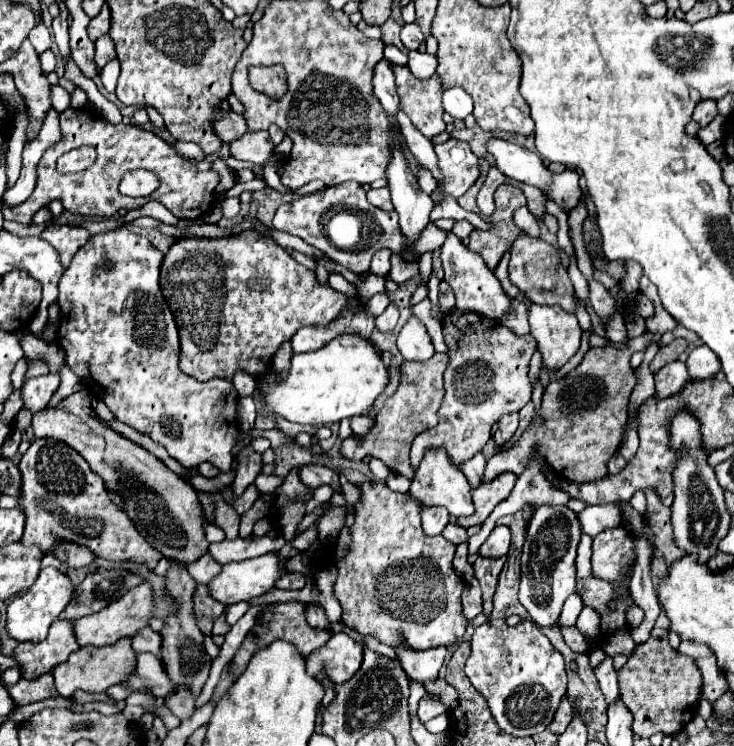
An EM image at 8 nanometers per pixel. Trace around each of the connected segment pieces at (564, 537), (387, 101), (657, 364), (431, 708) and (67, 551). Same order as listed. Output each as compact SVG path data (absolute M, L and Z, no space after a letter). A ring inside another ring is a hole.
M541 505L527 531L521 555L519 603L527 609L539 627L555 627L559 623L565 599L575 593L575 555L581 539L581 527L575 511L565 505Z
M381 59L375 65L373 93L377 95L377 99L381 101L385 111L393 117L399 109L399 95L395 91L395 75L393 75L393 69L391 69L391 61L387 61L387 59Z
M675 339L673 343L669 343L667 347L661 347L659 351L657 351L657 355L655 355L655 359L651 361L651 365L649 365L649 369L651 369L651 373L657 373L663 365L667 365L667 363L671 363L671 361L675 361L683 351L687 349L687 341L685 339Z
M425 693L425 695L421 697L421 701L419 701L419 707L417 707L417 717L419 717L419 721L425 723L425 721L429 721L429 719L441 715L441 713L445 713L445 705L443 705L441 701L437 701L437 699L431 699L431 697Z
M61 543L55 553L59 553L59 561L67 563L71 569L83 569L89 567L95 561L95 555L81 545L71 545L71 543Z

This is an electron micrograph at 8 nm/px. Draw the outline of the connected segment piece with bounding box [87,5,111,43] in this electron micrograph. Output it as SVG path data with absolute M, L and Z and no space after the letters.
M103 5L103 9L101 9L101 13L95 17L95 19L91 19L91 23L87 25L87 35L91 37L91 41L95 43L99 37L103 37L103 35L107 35L109 33L109 27L111 27L111 11L109 11L109 7L107 5Z

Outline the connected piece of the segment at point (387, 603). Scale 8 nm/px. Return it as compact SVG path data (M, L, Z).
M357 483L361 489L361 499L353 505L355 525L349 527L351 543L345 557L317 557L317 567L337 567L337 579L333 583L335 599L343 609L343 623L361 635L373 635L381 643L395 647L395 641L403 637L411 649L431 649L439 645L453 645L463 641L467 627L461 615L461 591L463 579L453 569L455 545L447 539L429 537L421 529L421 501L411 497L411 493L391 491L385 483Z

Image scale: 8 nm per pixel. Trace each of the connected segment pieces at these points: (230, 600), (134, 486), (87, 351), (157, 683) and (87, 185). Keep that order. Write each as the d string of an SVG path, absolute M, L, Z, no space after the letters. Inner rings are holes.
M277 553L227 563L223 565L223 571L207 583L209 597L227 607L249 601L257 595L271 591L283 569L285 563L279 563Z
M77 391L67 397L67 405L43 409L33 415L33 431L37 437L49 437L71 445L85 457L91 471L103 477L107 489L117 491L127 499L125 513L137 527L137 531L165 557L173 557L185 563L195 563L209 549L203 529L203 511L197 499L197 491L179 475L175 475L163 461L151 455L147 449L131 443L113 429L105 427L91 415L91 393Z
M125 227L93 235L77 251L59 282L57 300L63 309L59 323L59 345L67 353L67 367L81 377L83 383L87 383L87 389L99 393L117 421L149 435L185 469L209 461L225 473L231 469L233 447L239 435L239 395L235 393L231 381L223 381L221 377L197 381L179 369L179 333L173 313L159 287L161 263L163 253L157 251L145 237L135 235Z
M137 653L137 667L131 677L125 679L131 691L151 691L157 697L167 697L177 689L163 669L163 659L151 653Z
M69 107L59 115L61 139L51 145L41 158L41 163L37 167L37 187L33 195L15 207L7 207L3 203L3 215L6 220L16 221L21 225L33 225L33 215L43 207L49 205L53 199L61 197L63 205L67 211L77 213L77 215L97 215L97 217L111 217L115 215L121 207L137 209L143 207L147 201L159 201L163 203L175 217L179 219L197 219L209 213L213 199L215 199L215 189L219 185L219 173L199 173L195 163L191 159L181 157L181 153L175 151L171 143L161 139L159 135L145 131L137 125L125 125L125 123L109 123L103 117L97 117L89 107L83 109L71 109ZM80 145L90 145L97 149L97 159L91 169L75 175L61 175L55 169L55 159L63 155L65 151L71 151ZM135 167L147 167L153 173L159 175L161 185L159 189L149 195L149 197L127 197L119 193L119 181L123 177L123 171L135 169Z

